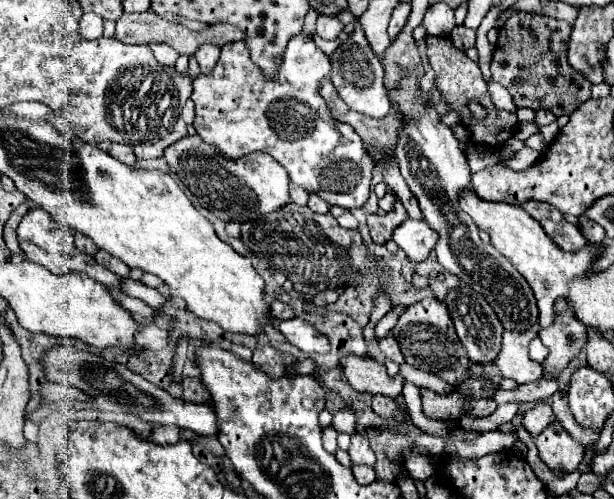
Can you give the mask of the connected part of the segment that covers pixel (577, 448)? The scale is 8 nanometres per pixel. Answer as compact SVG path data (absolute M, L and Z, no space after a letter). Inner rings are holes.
M552 424L544 432L540 432L536 438L536 446L542 462L552 472L560 474L574 472L586 454L586 446L574 440L560 424Z

